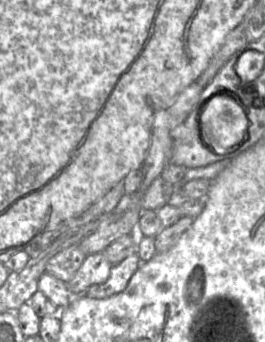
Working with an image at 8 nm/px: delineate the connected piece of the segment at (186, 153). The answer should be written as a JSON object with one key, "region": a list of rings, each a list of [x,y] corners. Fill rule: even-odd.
{"region":[[[193,111],[171,132],[173,141],[171,163],[192,169],[234,158],[235,156],[229,154],[215,154],[209,150],[208,144],[205,142],[202,144],[198,123],[199,121],[202,135],[201,117],[196,118],[196,113],[197,111]]]}

